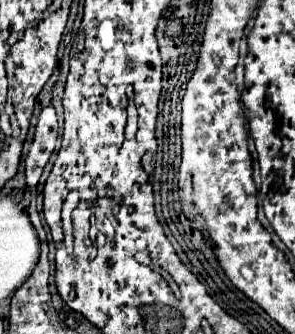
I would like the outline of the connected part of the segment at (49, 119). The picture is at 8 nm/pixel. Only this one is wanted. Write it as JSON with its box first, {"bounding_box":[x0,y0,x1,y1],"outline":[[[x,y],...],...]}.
{"bounding_box":[26,106,58,194],"outline":[[[46,106],[38,116],[34,142],[32,142],[32,148],[26,156],[26,182],[28,182],[28,188],[32,194],[36,194],[36,186],[42,176],[42,170],[54,152],[56,138],[58,138],[56,112],[52,106]]]}

